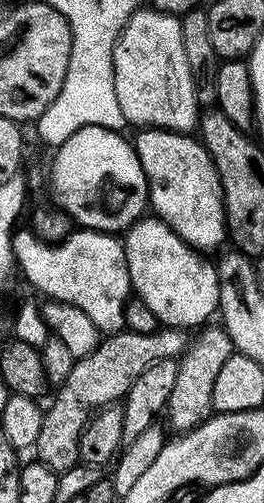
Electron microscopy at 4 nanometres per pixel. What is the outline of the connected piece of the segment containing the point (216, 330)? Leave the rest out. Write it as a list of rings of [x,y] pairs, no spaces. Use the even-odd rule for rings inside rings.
[[[207,325],[199,329],[197,334],[198,339],[195,342],[193,339],[181,358],[177,359],[176,384],[172,384],[172,392],[166,401],[164,418],[170,421],[174,432],[185,432],[196,428],[204,419],[210,417],[214,410],[212,388],[216,384],[216,376],[220,368],[224,368],[224,360],[228,360],[236,353],[228,332],[221,325]]]

